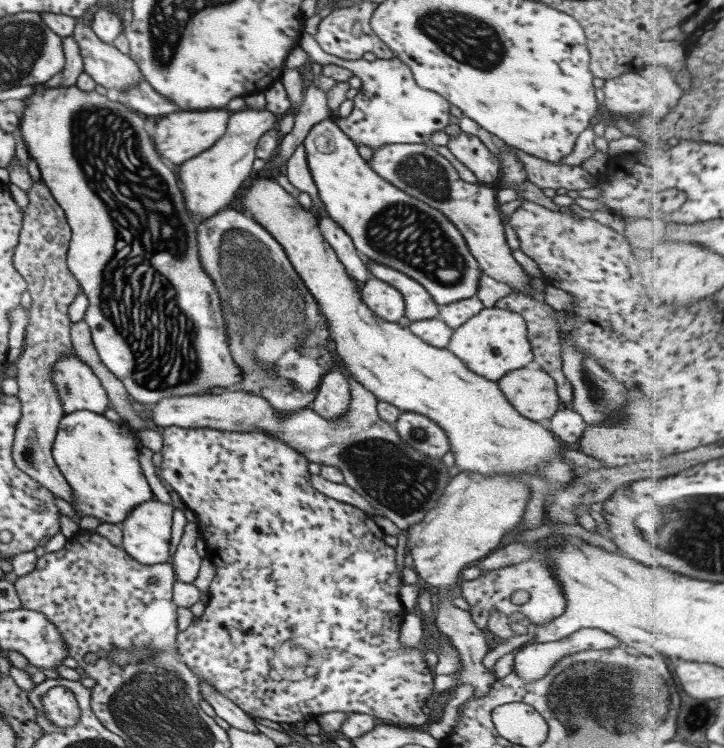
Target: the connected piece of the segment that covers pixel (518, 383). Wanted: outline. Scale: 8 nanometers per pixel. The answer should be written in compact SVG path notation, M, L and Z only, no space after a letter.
M516 369L506 373L497 383L506 400L534 422L548 420L562 408L557 384L545 370Z

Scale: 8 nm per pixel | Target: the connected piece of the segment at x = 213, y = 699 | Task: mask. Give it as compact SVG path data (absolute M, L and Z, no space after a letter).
M199 681L199 688L204 700L214 708L217 716L230 724L230 727L246 732L258 731L255 722L248 713L216 690L208 681Z

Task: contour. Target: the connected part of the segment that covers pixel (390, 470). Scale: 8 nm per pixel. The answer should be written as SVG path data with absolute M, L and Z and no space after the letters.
M344 370L349 380L351 399L348 410L336 421L327 421L311 409L300 409L289 415L279 415L277 410L265 399L238 389L223 390L205 395L188 395L163 398L152 408L151 422L157 429L162 430L166 426L182 426L182 428L216 428L216 430L228 430L230 432L250 432L259 428L268 434L281 438L282 443L293 447L294 451L302 454L309 463L321 466L332 466L344 475L345 485L352 488L362 498L368 500L378 515L390 519L400 530L406 530L409 526L417 524L438 503L440 495L454 476L454 471L446 468L442 458L434 460L430 456L424 456L418 450L412 450L396 431L395 425L382 420L377 411L377 398L374 393L366 390L359 382L356 382L351 374Z

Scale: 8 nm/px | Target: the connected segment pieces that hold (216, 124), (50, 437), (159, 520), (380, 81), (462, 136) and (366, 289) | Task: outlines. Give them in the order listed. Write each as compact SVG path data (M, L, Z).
M212 109L209 111L177 111L163 116L161 120L152 121L150 132L154 130L154 142L162 160L172 167L194 158L197 154L208 150L226 132L231 112L225 109Z
M42 180L31 185L27 196L29 204L23 212L19 242L13 256L13 265L27 282L27 291L32 298L24 349L15 362L21 417L15 430L13 458L16 467L28 477L50 490L53 495L74 503L74 491L70 489L70 484L62 476L51 454L59 422L65 415L52 375L58 359L74 351L71 341L73 323L68 317L68 306L81 292L81 286L67 265L71 226L67 223L63 208Z
M156 499L136 506L128 518L122 522L123 541L122 548L134 560L145 565L170 562L170 533L174 506L162 504Z
M303 31L299 46L309 55L312 62L322 66L335 64L351 70L361 81L358 95L354 98L352 113L346 117L334 114L334 121L356 143L369 146L373 151L390 144L415 145L428 142L434 132L445 130L451 123L450 104L446 98L428 91L413 77L410 67L398 57L391 59L376 59L370 62L366 59L343 61L338 57L324 52L314 36Z
M462 131L458 136L449 137L447 147L476 175L479 183L492 182L500 175L500 161L477 136Z
M370 278L361 284L361 297L376 316L397 322L405 316L403 294L386 281Z

